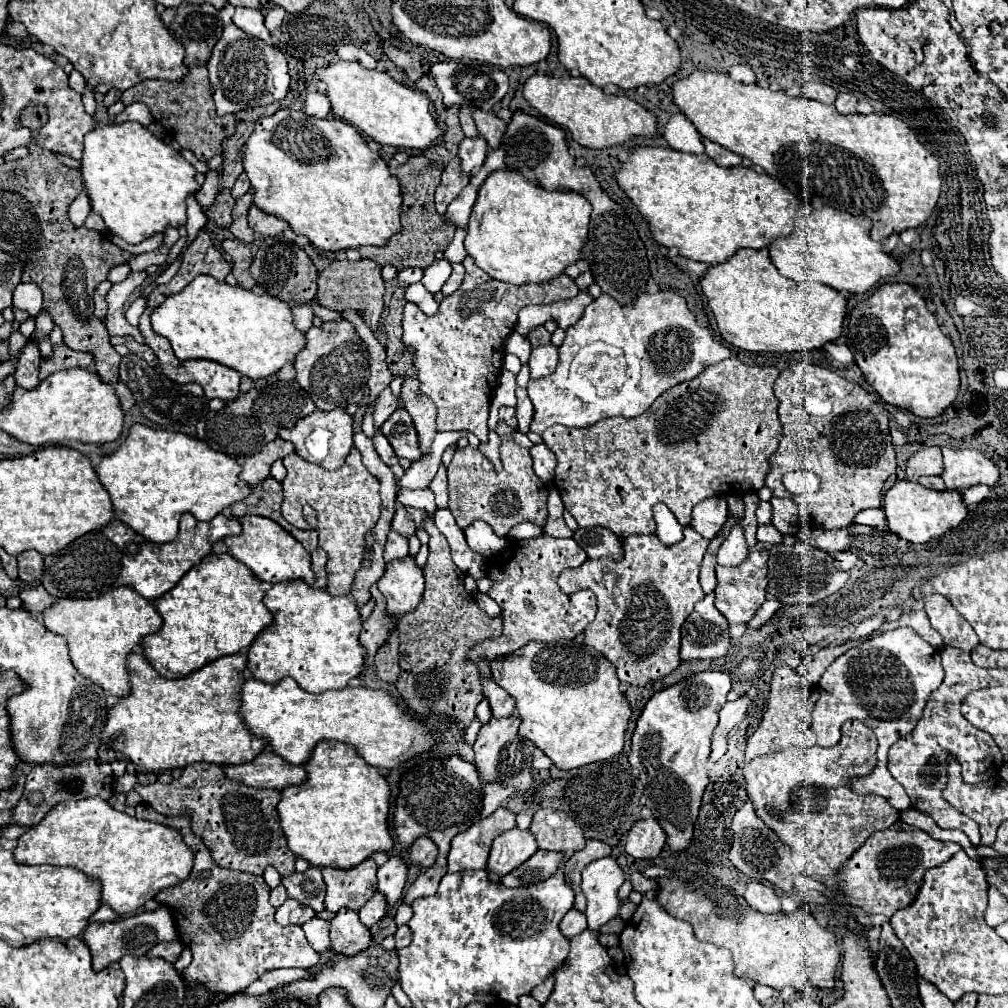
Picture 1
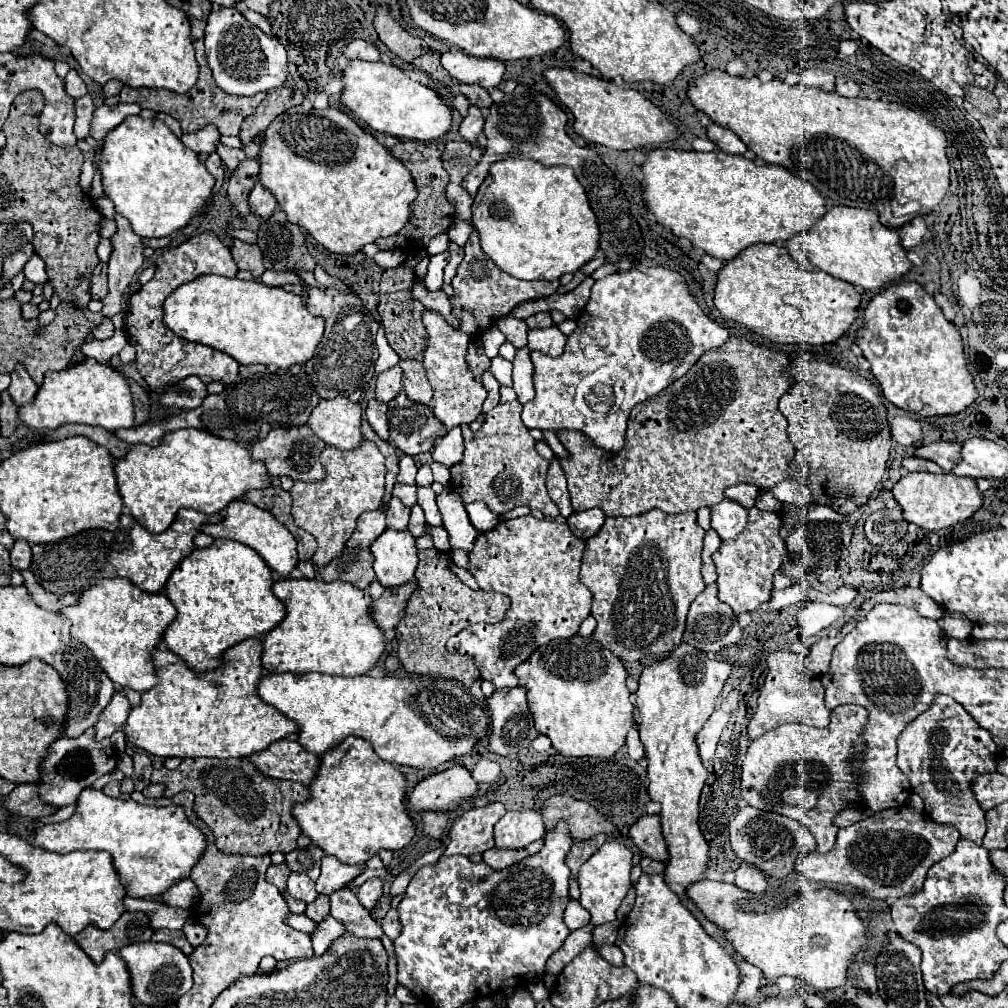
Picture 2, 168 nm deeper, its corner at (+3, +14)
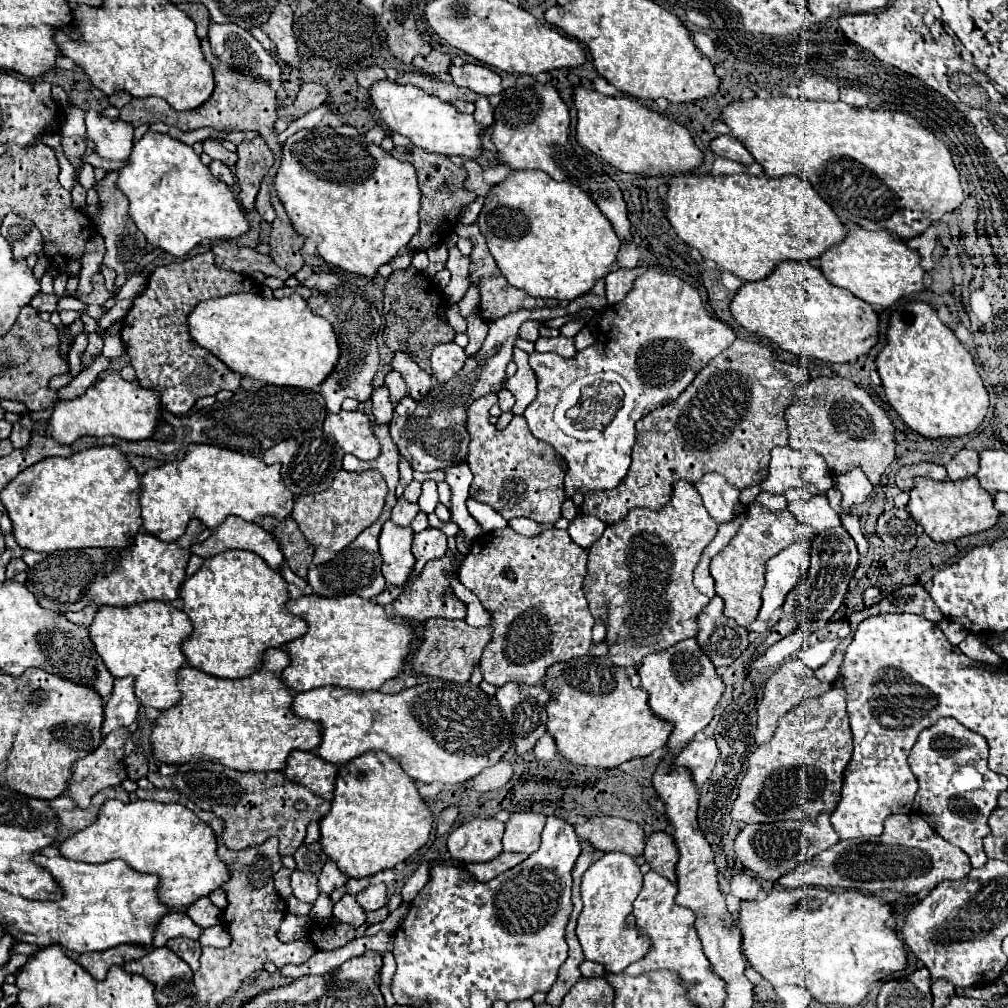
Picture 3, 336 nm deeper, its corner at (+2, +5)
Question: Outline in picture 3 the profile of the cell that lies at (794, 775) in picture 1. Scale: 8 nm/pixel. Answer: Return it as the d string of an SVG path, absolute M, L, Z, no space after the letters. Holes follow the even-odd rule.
M838 676L828 694L804 698L784 714L772 740L754 750L730 816L738 822L754 824L816 818L822 810L834 810L840 802L842 770L852 758L852 746L844 678Z

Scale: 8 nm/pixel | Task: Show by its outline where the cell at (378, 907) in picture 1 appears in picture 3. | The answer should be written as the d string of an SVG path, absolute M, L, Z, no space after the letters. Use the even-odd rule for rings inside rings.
M376 884L376 886L368 886L366 890L362 890L356 896L356 902L364 908L364 910L378 910L386 904L386 886L384 884Z

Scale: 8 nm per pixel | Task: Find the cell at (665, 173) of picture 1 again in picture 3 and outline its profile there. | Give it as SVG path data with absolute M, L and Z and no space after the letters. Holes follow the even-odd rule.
M674 176L664 206L668 222L686 244L698 248L704 258L716 262L718 268L732 272L744 282L756 282L770 276L774 268L784 260L810 262L814 258L820 258L826 250L838 246L846 238L844 224L840 222L840 218L820 198L820 194L800 176Z

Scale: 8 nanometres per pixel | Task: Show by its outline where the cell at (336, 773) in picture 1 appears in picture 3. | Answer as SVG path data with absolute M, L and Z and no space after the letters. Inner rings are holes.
M366 752L351 760L345 767L348 772L342 770L336 780L332 810L320 822L320 842L330 860L334 860L348 878L366 878L374 876L376 872L394 868L398 862L408 860L416 850L420 850L430 838L432 812L420 796L416 782L408 774L404 774L402 766L392 756L384 752Z

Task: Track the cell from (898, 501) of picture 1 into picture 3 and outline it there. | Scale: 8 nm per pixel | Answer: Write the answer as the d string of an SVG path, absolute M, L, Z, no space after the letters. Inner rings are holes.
M968 476L956 482L952 480L936 482L930 478L916 478L916 486L910 490L908 512L936 542L950 542L968 534L984 532L992 528L1000 518L1000 512L994 508L994 496L988 494L978 484L976 476Z

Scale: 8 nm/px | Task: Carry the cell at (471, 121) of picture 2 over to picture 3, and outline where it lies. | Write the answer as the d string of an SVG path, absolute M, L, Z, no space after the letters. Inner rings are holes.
M478 96L478 100L474 104L476 104L476 112L474 112L476 122L480 122L486 128L492 126L494 124L494 108L490 106L488 98L486 96Z

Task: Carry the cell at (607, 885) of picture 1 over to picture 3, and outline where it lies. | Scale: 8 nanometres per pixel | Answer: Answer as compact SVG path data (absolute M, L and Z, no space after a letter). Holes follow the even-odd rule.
M608 852L596 860L582 878L582 902L584 910L578 916L576 936L584 950L586 960L598 962L608 974L622 972L632 962L642 960L652 948L648 936L640 936L636 926L626 922L626 916L632 912L632 902L642 890L642 874L632 856L622 852Z

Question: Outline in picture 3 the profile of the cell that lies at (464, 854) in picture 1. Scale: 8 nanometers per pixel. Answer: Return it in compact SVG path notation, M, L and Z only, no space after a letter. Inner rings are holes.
M474 818L448 836L448 852L460 862L488 862L502 852L504 824L496 818Z

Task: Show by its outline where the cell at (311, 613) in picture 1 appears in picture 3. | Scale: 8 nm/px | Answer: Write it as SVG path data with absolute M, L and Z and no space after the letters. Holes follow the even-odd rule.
M316 594L302 596L288 602L288 610L308 622L308 632L302 638L296 638L286 646L292 664L282 672L284 684L300 694L320 686L340 686L348 690L378 690L386 680L396 678L402 672L402 666L410 654L410 644L416 642L416 632L406 620L388 618L384 608L372 600L362 600L360 596L338 596L338 598L320 598Z

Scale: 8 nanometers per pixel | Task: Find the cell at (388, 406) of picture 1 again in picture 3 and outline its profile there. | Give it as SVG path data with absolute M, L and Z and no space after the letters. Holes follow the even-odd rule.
M392 370L392 372L386 376L386 386L388 386L388 390L390 390L390 398L392 398L394 404L396 404L400 398L408 396L406 384L404 384L402 376L400 376L396 370Z

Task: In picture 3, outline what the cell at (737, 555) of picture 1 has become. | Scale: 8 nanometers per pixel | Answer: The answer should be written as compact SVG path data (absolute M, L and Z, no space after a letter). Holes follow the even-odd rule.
M716 472L704 474L696 482L696 490L702 496L704 508L718 524L732 520L740 490L728 484L728 480L722 474L716 474Z

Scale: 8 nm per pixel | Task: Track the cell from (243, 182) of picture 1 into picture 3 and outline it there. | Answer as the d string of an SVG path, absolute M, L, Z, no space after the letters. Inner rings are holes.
M206 140L206 142L204 142L204 152L206 152L212 160L226 162L226 166L230 166L230 168L234 168L234 164L236 164L236 154L234 154L234 152L228 152L218 140Z

